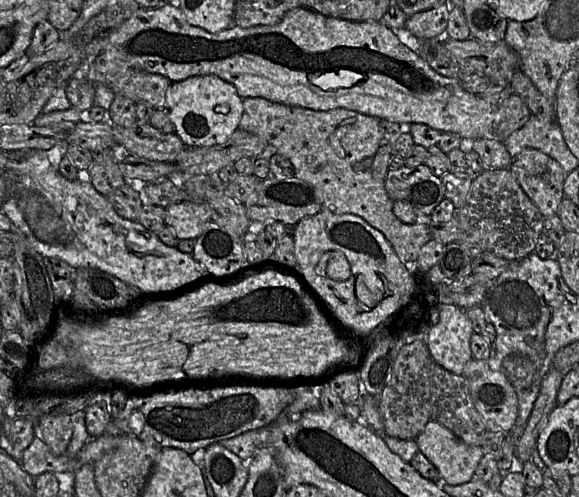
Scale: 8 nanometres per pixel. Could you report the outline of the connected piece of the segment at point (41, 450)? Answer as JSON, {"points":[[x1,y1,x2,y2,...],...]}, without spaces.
{"points":[[34,436,31,444,23,451,20,464,28,474,36,477,44,472,75,473,77,471,75,469,75,461,76,456,54,455,40,437]]}

